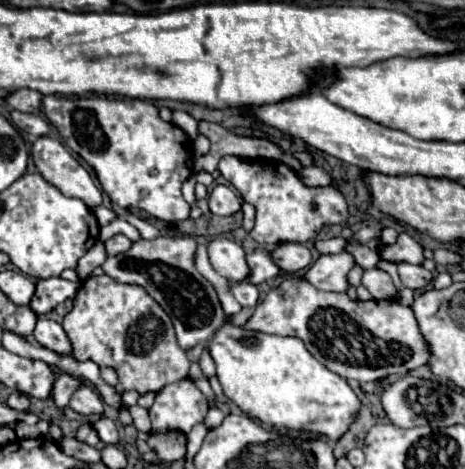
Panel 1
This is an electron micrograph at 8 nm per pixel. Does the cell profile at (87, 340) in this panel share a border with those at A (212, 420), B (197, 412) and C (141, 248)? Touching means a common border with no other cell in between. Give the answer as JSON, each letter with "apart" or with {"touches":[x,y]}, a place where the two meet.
{"A":"apart","B":{"touches":[170,383]},"C":{"touches":[156,302]}}

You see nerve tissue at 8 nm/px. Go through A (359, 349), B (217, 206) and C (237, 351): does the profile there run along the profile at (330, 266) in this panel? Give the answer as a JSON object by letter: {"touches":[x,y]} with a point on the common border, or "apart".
{"A":{"touches":[319,288]},"B":"apart","C":"apart"}

